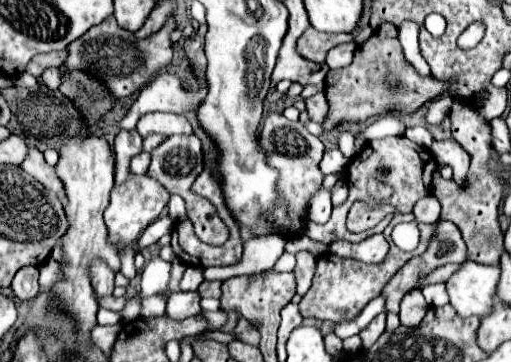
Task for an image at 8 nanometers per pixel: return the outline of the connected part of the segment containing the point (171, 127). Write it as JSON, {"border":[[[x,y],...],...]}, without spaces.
{"border":[[[147,113],[139,119],[137,131],[145,137],[149,133],[165,133],[165,135],[191,135],[193,127],[183,115],[175,113]]]}

